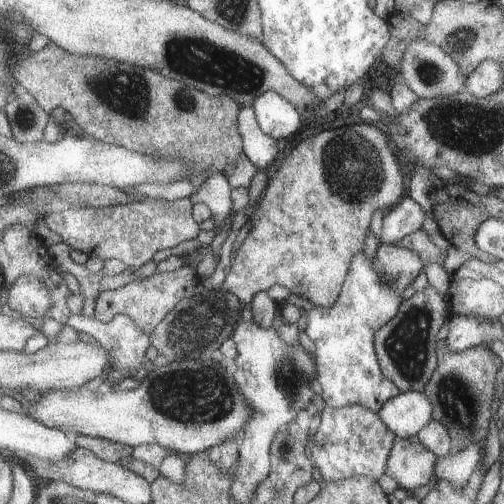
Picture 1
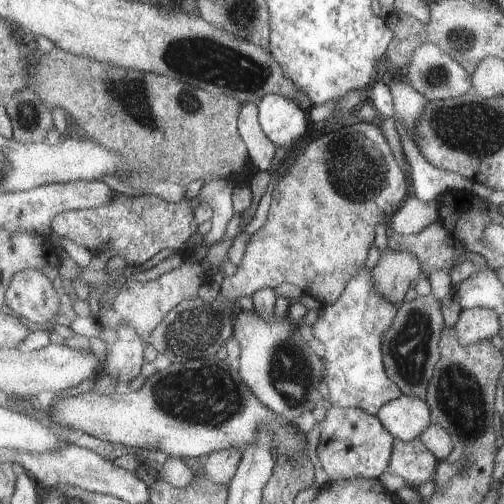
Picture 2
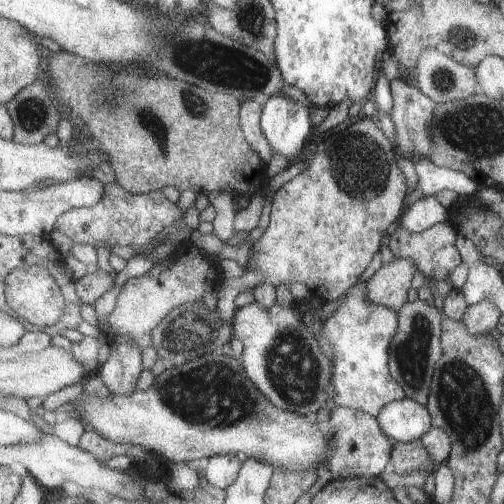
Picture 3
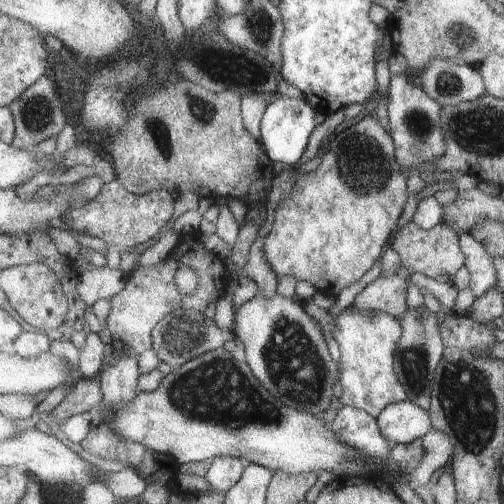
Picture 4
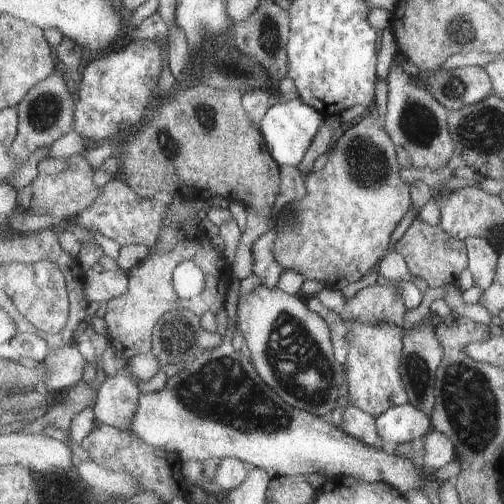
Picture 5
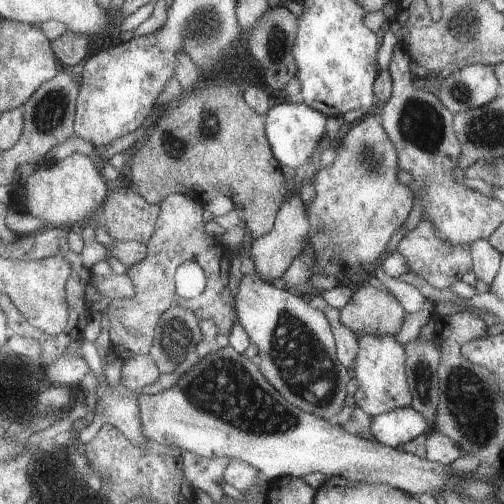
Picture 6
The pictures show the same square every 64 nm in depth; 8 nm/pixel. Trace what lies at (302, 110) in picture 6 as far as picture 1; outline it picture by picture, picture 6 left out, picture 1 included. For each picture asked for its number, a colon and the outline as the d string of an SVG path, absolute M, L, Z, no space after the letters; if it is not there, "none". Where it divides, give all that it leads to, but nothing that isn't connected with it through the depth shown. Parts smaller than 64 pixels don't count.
1: M265 92L253 102L253 108L263 132L273 136L275 140L289 138L299 128L307 126L303 116L299 114L299 108L277 92Z
2: M269 94L259 102L259 118L265 134L287 150L303 138L311 126L309 112L303 110L295 100L279 94Z
3: M285 94L267 98L263 106L265 110L261 114L261 126L275 154L295 160L301 154L305 140L309 140L311 130L315 130L309 108Z
4: M281 94L273 96L263 116L263 142L273 162L283 162L285 166L291 166L291 168L297 168L301 164L299 160L305 154L311 132L317 128L315 116L317 116L317 108L313 108L307 100L301 100L301 98L295 100Z
5: M297 98L297 100L285 100L279 104L273 104L273 108L267 112L267 116L261 122L261 132L267 140L267 150L275 156L279 166L297 168L323 124L325 124L325 116L317 108Z

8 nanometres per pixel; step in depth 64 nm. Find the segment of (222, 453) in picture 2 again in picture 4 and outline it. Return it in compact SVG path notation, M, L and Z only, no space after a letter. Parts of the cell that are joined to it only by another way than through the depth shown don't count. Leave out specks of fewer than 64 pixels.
M215 458L211 460L211 468L205 478L211 482L213 490L227 494L231 488L235 488L235 484L239 484L247 466L249 460L245 458Z

